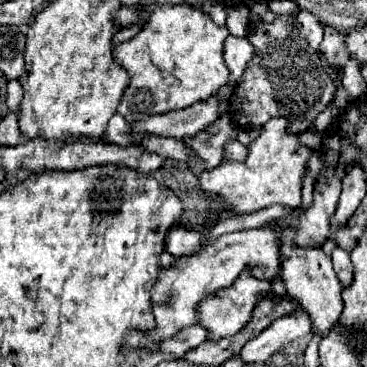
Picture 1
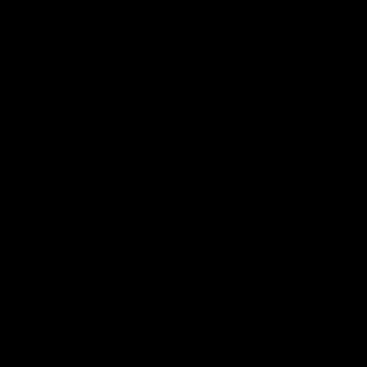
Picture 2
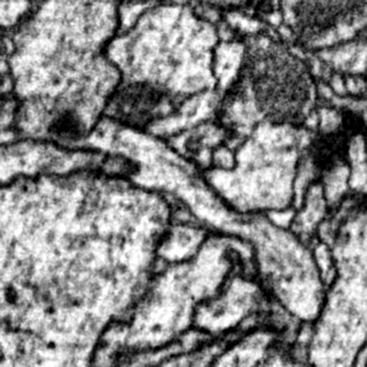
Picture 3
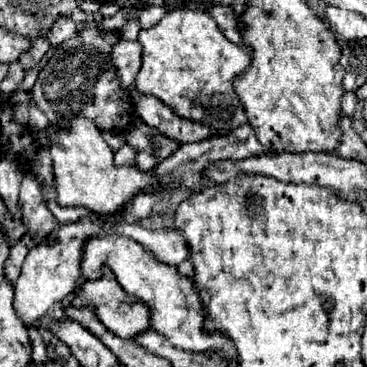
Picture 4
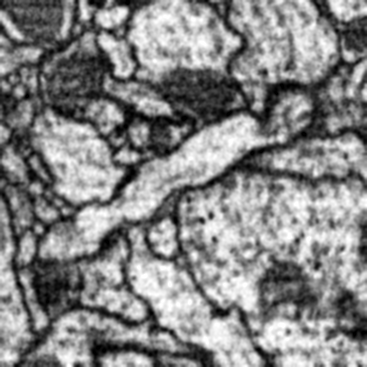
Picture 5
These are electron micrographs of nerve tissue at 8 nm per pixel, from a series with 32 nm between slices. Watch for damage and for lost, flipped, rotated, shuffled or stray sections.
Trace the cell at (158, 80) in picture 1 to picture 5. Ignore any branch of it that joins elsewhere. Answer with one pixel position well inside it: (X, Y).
(183, 47)

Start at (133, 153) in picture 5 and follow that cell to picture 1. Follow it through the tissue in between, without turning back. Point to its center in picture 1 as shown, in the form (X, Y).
(234, 151)

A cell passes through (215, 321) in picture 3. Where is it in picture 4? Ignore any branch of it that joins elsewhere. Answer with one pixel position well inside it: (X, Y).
(125, 316)

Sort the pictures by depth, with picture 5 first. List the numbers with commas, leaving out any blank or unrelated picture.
5, 3, 4, 1

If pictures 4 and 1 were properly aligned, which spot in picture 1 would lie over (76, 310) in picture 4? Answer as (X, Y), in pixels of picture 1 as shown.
(278, 308)

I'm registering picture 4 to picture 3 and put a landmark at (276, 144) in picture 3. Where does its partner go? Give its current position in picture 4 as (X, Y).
(71, 141)

